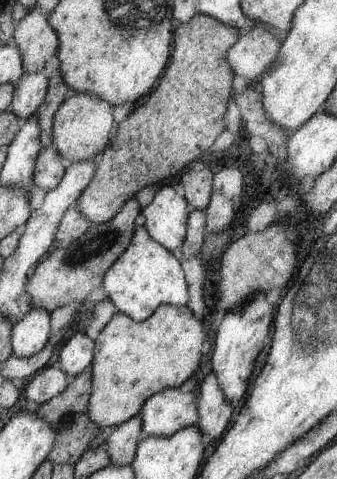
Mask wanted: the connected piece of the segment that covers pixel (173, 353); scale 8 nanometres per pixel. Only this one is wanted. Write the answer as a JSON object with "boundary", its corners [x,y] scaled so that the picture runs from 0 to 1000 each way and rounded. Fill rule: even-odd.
{"boundary":[[[475,637],[433,668],[404,670],[386,658],[347,651],[318,672],[285,706],[267,706],[255,691],[237,689],[184,722],[178,764],[226,785],[261,766],[276,777],[276,818],[264,839],[264,871],[297,889],[350,889],[415,864],[439,831],[510,808],[540,810],[540,797],[588,772],[599,752],[599,722],[611,714],[605,676],[588,668],[558,641]]]}

